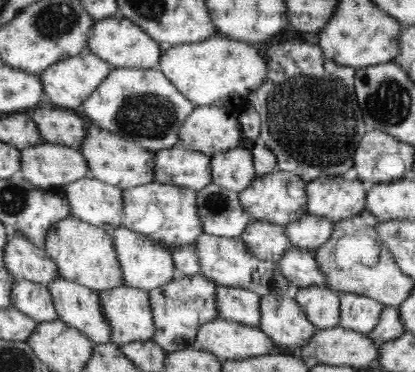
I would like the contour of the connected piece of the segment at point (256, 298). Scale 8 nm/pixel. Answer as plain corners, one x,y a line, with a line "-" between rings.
217,285
218,317
259,328
260,298
261,296
252,290

